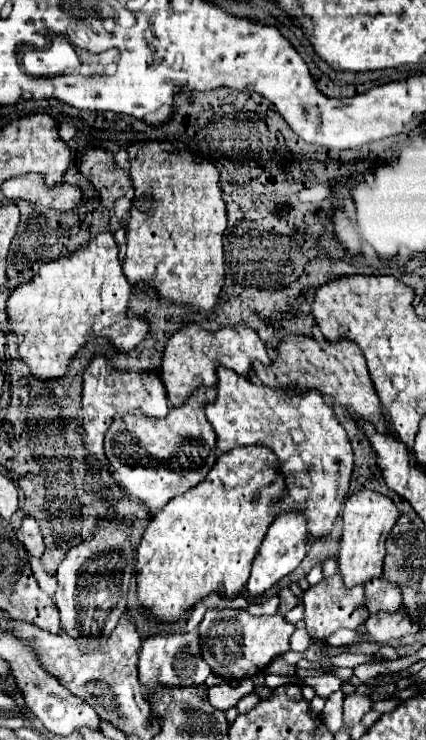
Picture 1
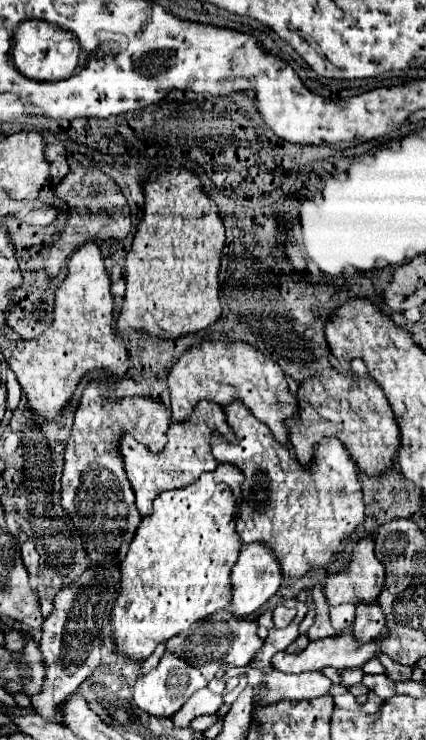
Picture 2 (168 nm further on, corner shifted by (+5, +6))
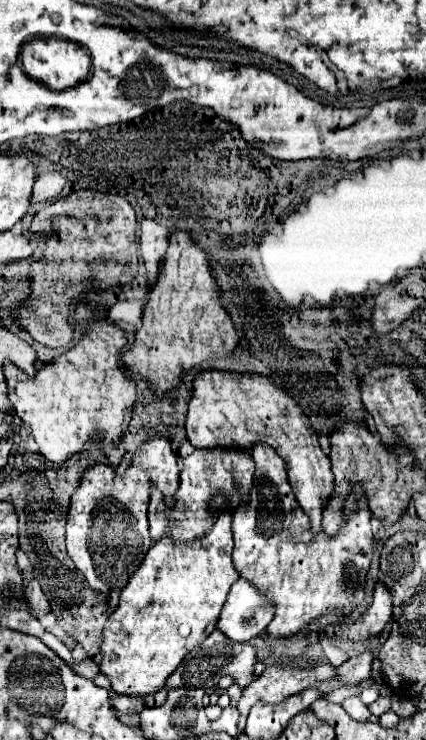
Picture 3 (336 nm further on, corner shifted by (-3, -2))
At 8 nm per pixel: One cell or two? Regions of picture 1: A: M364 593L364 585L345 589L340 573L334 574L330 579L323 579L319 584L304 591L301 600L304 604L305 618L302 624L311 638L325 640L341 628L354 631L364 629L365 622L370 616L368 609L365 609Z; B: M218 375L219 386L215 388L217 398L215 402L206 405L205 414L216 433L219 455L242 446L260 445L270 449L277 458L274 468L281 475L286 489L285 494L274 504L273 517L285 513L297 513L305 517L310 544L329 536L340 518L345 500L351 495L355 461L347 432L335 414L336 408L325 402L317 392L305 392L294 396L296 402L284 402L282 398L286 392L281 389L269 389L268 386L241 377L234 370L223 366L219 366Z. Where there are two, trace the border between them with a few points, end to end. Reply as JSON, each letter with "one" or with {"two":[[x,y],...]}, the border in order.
{"A":"one","B":"one"}

